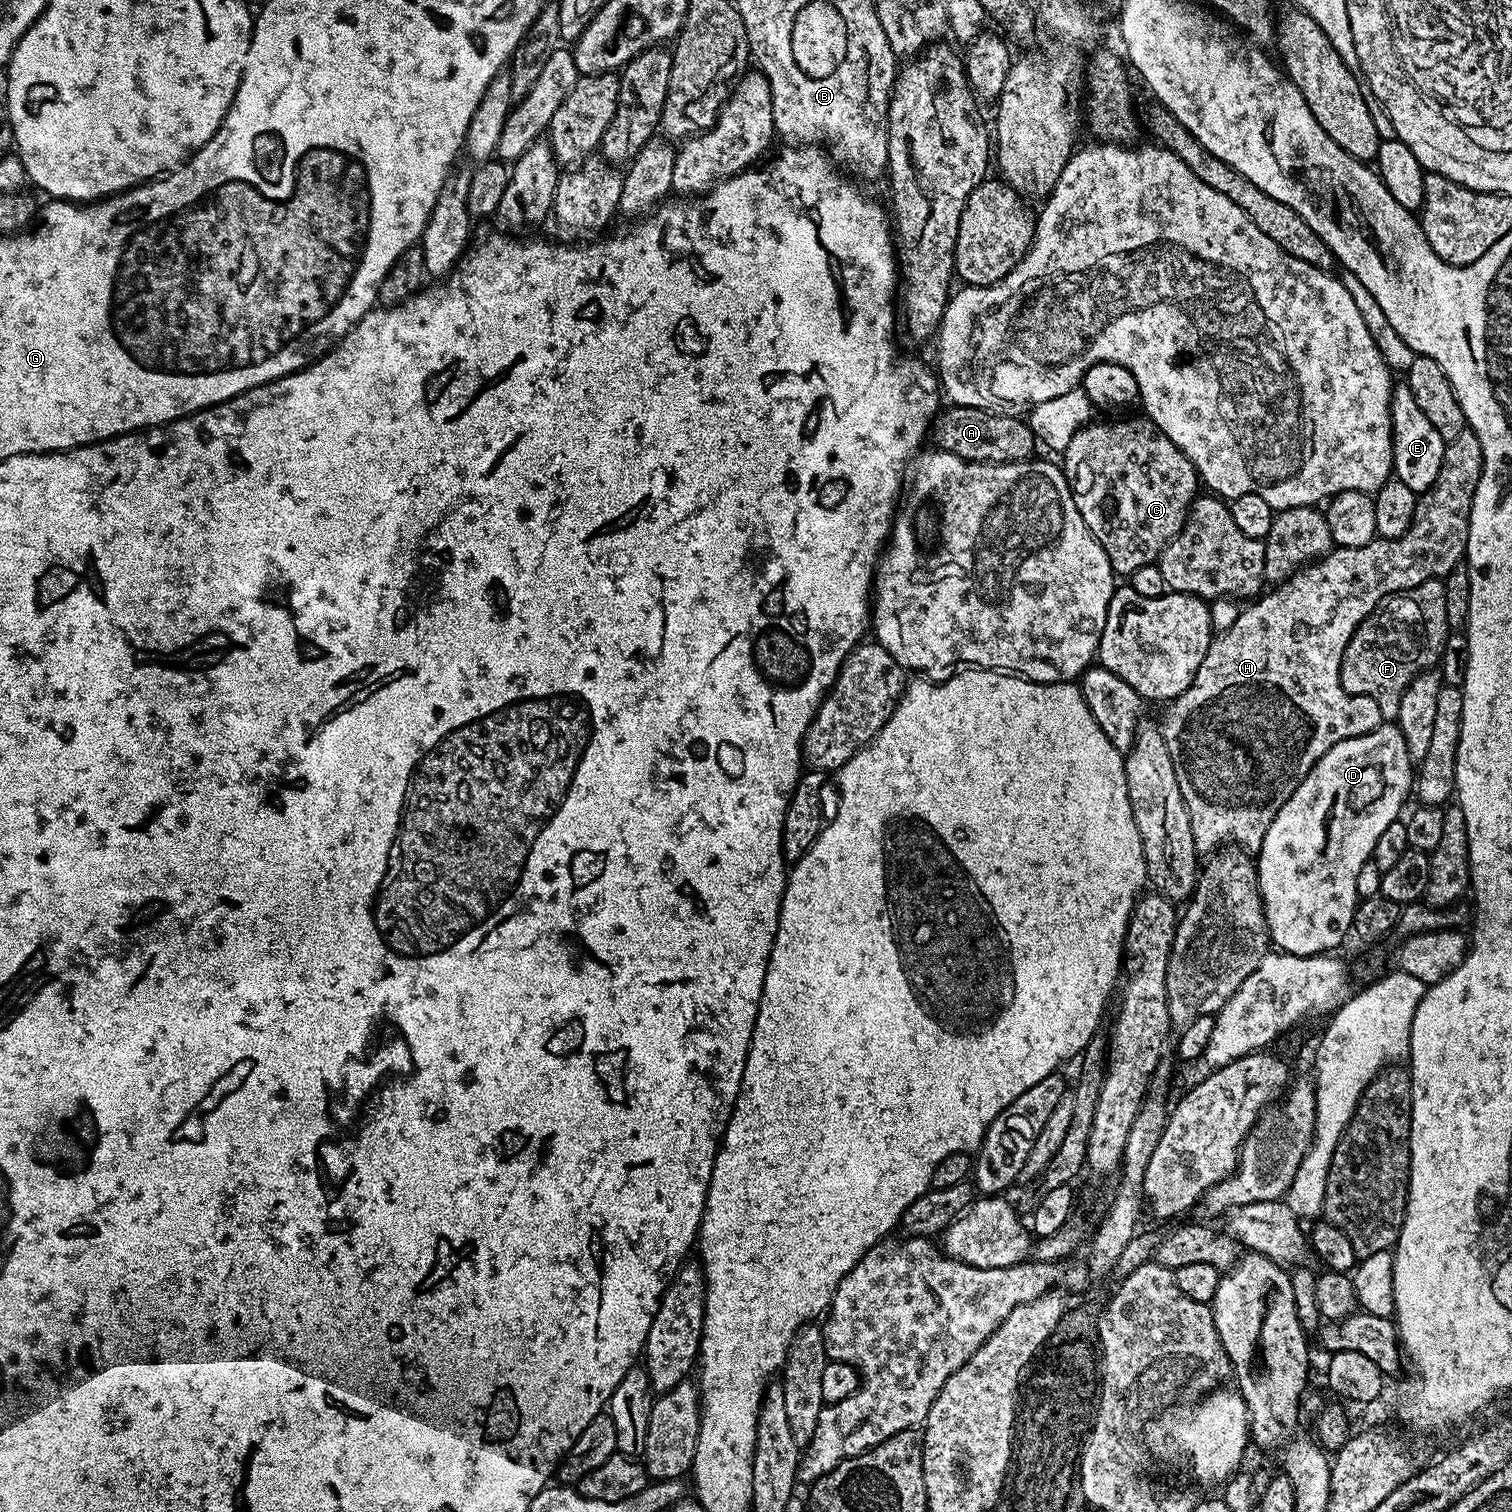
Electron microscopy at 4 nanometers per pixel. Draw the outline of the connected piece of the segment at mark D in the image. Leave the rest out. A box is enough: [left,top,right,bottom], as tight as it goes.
[1254,722,1414,956]

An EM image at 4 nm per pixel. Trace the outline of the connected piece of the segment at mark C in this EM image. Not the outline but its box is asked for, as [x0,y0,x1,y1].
[1062,419,1202,578]

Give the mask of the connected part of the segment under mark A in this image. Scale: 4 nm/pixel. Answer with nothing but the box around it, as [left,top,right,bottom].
[930,406,1038,464]

